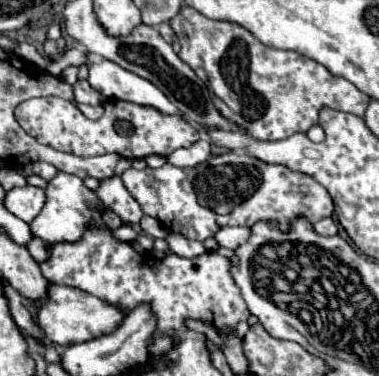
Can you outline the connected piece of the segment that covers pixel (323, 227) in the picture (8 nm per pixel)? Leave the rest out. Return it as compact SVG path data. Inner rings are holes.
M323 218L319 222L315 222L315 230L319 234L325 234L325 236L333 236L337 232L337 224L333 218Z

